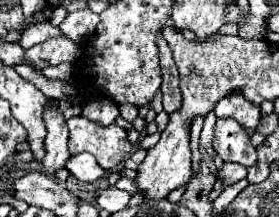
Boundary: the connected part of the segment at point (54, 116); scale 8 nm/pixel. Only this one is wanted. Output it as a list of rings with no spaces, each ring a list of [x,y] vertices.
[[[47,105],[43,119],[47,127],[47,137],[45,137],[45,157],[41,165],[45,167],[45,173],[57,173],[59,169],[65,167],[65,161],[69,159],[69,151],[67,151],[69,129],[65,129],[63,115],[51,105]]]

